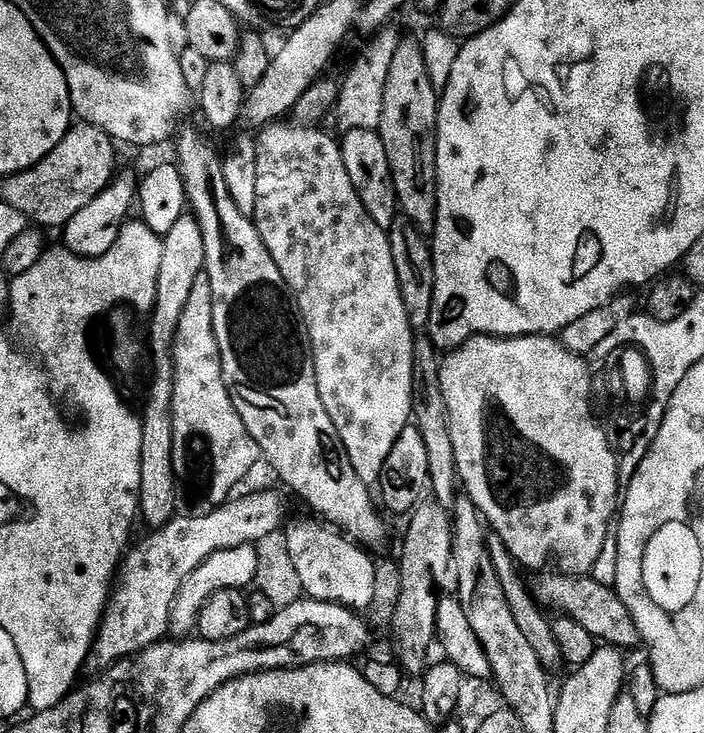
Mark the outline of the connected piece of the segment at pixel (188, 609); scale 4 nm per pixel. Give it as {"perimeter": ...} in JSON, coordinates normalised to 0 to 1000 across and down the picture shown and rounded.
{"perimeter":[[[349,742],[298,757],[254,799],[253,810],[239,834],[236,858],[240,859],[237,862],[240,869],[247,873],[274,869],[280,864],[286,834],[300,813],[318,804],[347,805],[357,801],[362,791],[364,775],[366,775],[366,761],[362,744]]]}

